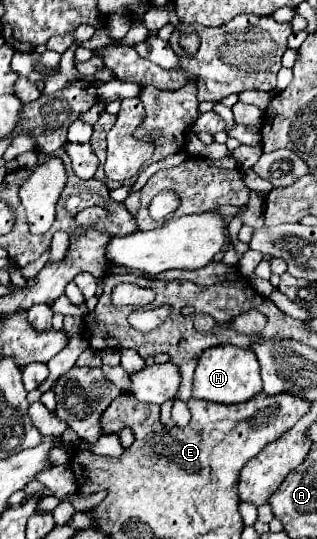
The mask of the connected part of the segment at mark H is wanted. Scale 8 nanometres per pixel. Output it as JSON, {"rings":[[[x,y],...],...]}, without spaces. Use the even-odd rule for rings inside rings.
{"rings":[[[213,346],[207,348],[197,362],[193,378],[193,398],[219,404],[241,404],[257,396],[261,388],[263,384],[259,376],[259,362],[251,350],[243,350],[237,346]]]}

